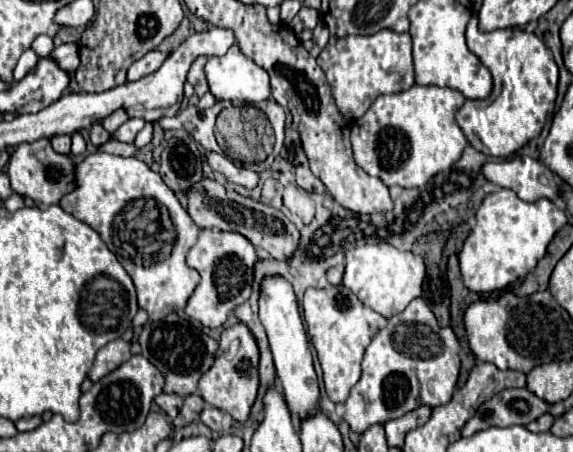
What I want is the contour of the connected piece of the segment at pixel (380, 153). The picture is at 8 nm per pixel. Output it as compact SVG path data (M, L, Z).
M413 85L411 89L401 93L377 97L375 103L365 113L365 119L361 117L351 123L351 143L353 143L357 165L363 171L367 171L371 177L379 177L387 187L391 185L399 185L407 189L423 187L433 175L437 175L439 171L459 161L459 155L467 145L463 131L455 123L455 113L463 103L465 103L465 97L455 89L421 87L421 85Z

